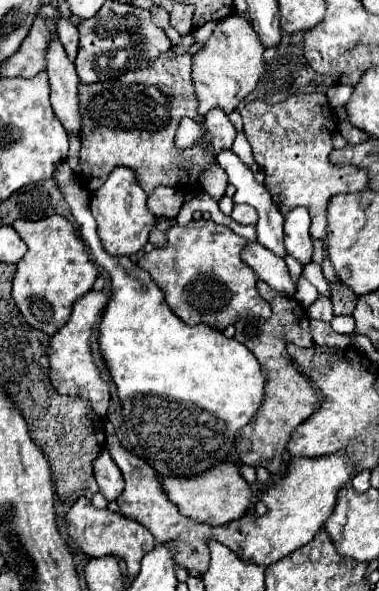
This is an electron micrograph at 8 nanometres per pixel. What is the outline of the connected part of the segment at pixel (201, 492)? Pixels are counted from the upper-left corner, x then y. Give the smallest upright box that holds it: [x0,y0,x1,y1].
[160,463,254,525]

